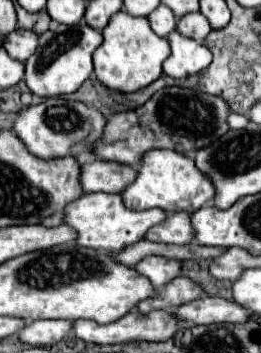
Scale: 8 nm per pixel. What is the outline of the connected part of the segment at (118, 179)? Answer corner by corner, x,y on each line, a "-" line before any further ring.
92,161
80,169
80,185
84,193
120,193
128,181
134,181
134,169
122,163

